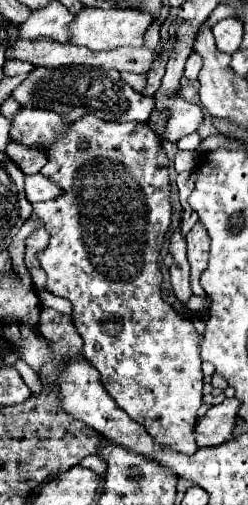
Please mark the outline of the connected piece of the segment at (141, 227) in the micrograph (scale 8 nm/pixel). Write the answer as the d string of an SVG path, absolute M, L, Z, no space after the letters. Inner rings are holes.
M87 115L81 117L79 121L71 123L69 133L61 135L57 139L57 145L53 147L53 157L47 161L47 165L41 169L41 173L45 173L45 177L49 177L59 189L61 195L57 195L51 201L45 203L35 203L33 205L33 213L31 219L33 221L43 221L47 233L51 235L49 245L37 253L37 259L41 263L41 267L47 273L47 291L51 291L57 297L65 297L71 301L73 305L73 325L77 329L77 333L83 337L85 345L83 345L83 355L85 359L101 373L101 383L107 389L107 393L115 399L115 403L137 423L145 425L147 433L165 447L173 447L181 453L193 453L193 449L197 449L195 437L193 437L193 429L197 423L197 409L203 405L203 373L201 373L201 359L199 359L199 335L193 329L191 321L183 321L181 315L175 313L175 309L163 301L161 297L161 281L163 275L159 271L157 265L157 257L159 251L165 243L165 233L169 231L171 225L171 201L169 201L169 193L171 193L171 185L169 185L169 159L161 147L161 141L157 139L157 135L147 127L147 123L107 123L97 119L95 115Z

